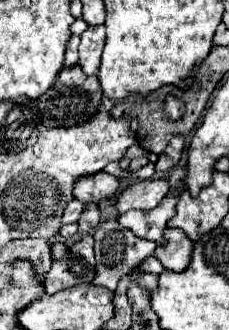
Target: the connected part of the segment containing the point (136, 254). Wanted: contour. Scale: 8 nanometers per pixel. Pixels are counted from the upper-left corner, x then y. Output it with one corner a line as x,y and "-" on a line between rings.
117,221
101,223
95,229
93,237
95,237
95,257
97,257
97,279
93,279
93,285
107,287
111,291
115,291
115,287
123,275
129,275
131,269
135,265
139,265
145,257
153,255
153,249
157,247
157,245
153,245
153,241
141,239
133,231
123,229

